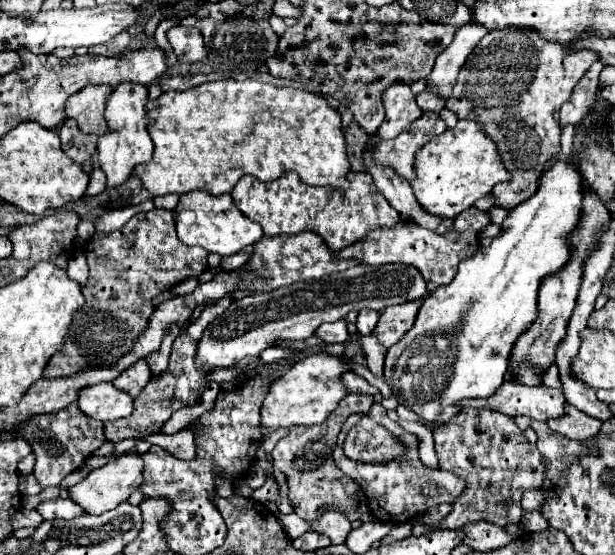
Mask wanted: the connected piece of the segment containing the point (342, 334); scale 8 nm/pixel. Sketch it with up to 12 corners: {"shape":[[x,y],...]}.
{"shape":[[346,321],[322,323],[316,333],[324,343],[348,339]]}

